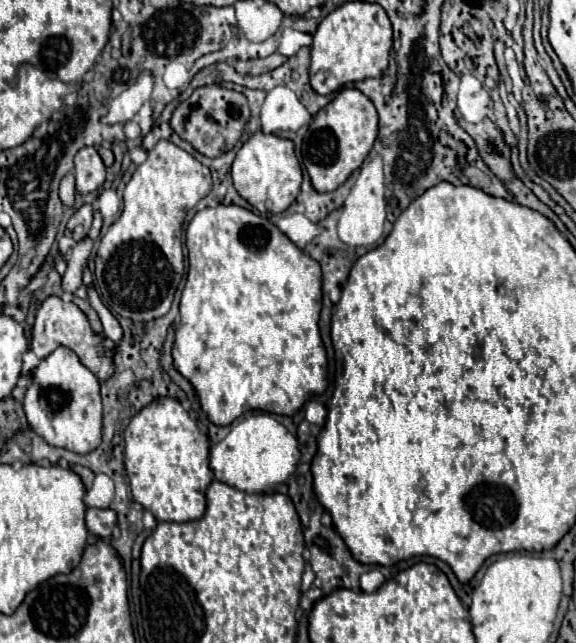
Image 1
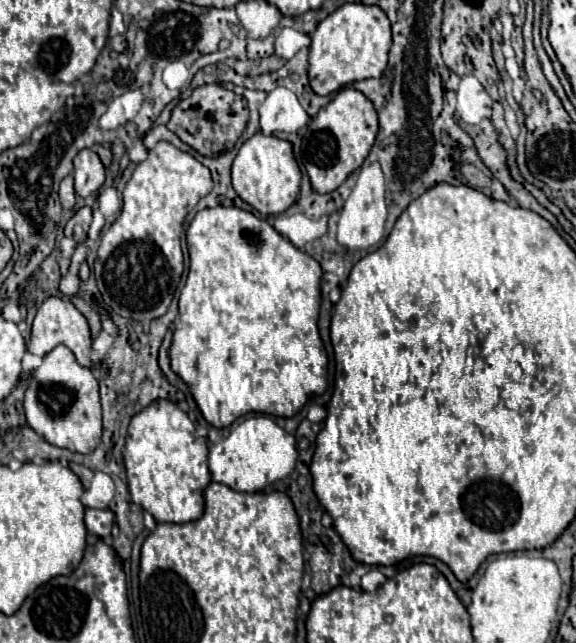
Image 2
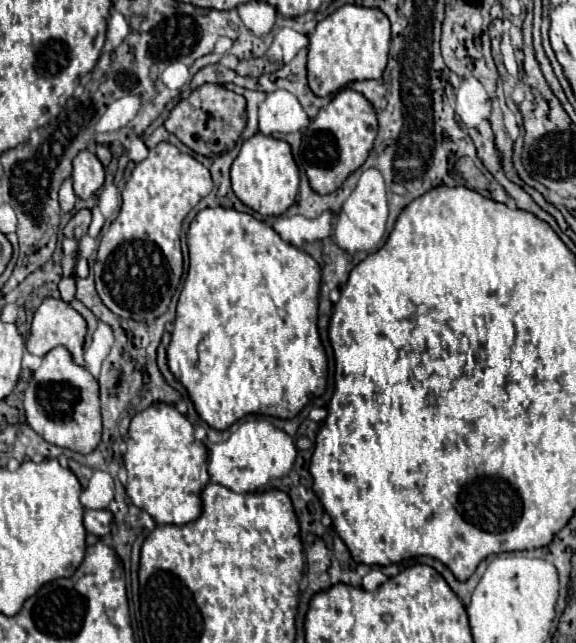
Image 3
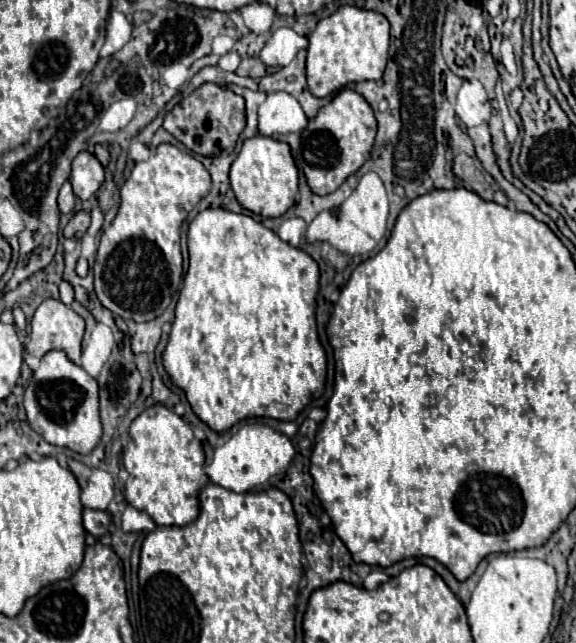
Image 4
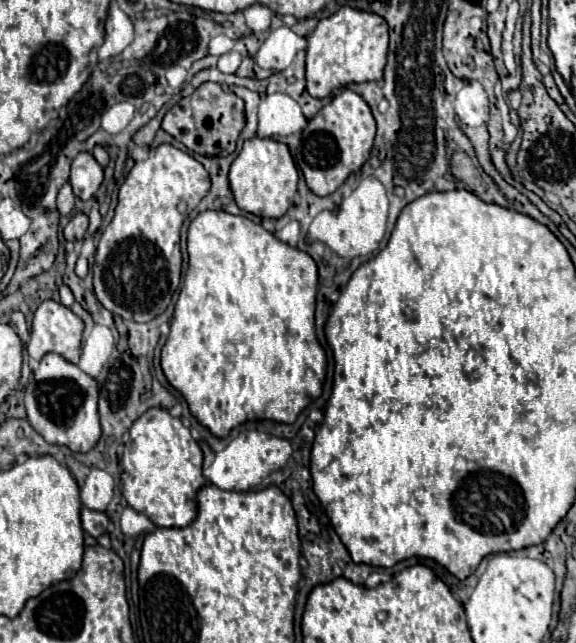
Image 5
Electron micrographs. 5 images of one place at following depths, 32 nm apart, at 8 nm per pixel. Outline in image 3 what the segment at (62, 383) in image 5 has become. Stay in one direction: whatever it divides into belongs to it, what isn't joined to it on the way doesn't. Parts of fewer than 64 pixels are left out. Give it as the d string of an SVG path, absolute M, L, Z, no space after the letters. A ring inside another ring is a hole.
M54 348L42 358L42 366L34 372L24 392L24 410L30 428L50 444L80 454L90 454L100 444L102 420L98 382L86 368L74 364L64 348Z

